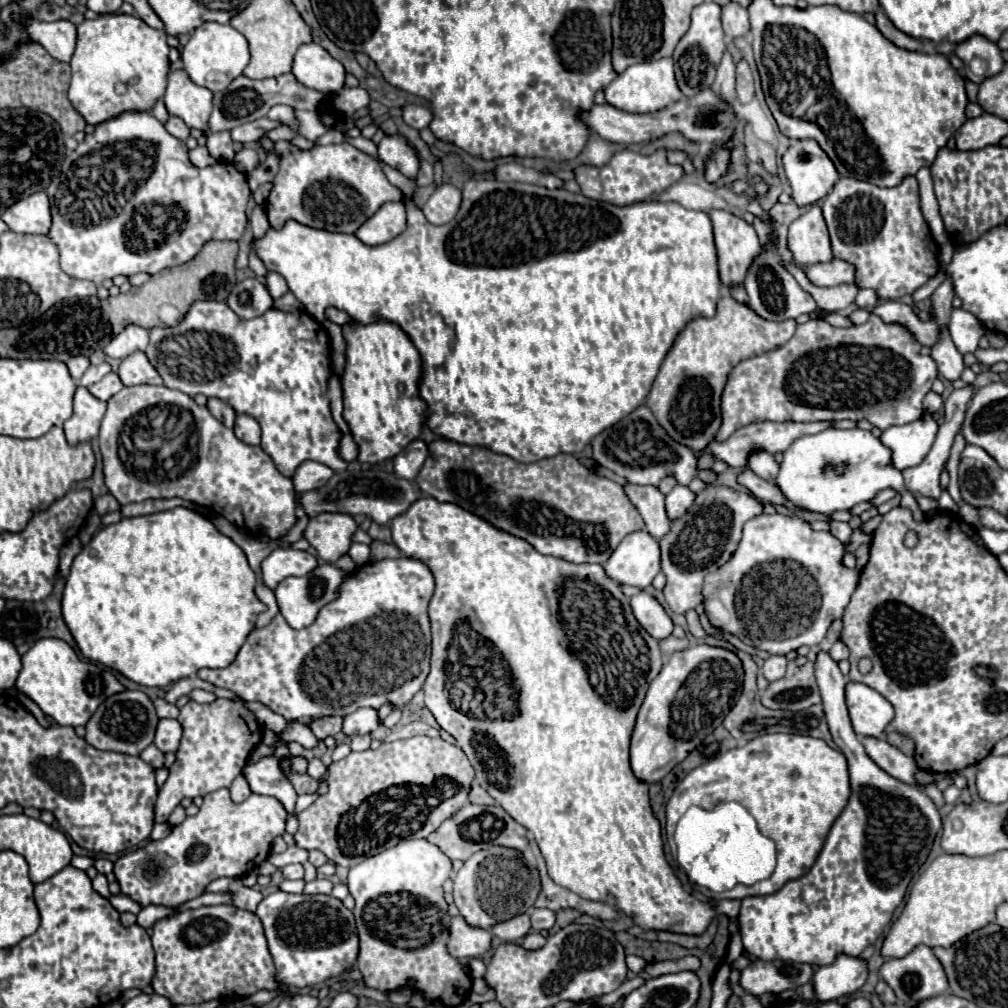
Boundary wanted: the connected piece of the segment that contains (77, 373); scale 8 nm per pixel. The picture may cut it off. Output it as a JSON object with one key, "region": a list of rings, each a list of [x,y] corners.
{"region":[[[70,357],[66,365],[70,369],[70,375],[78,381],[84,375],[84,371],[90,367],[90,359],[88,357]]]}

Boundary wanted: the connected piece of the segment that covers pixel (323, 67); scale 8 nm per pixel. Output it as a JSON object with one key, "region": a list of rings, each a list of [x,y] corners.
{"region":[[[318,43],[300,45],[294,55],[292,73],[296,79],[320,93],[336,93],[344,87],[344,67]]]}

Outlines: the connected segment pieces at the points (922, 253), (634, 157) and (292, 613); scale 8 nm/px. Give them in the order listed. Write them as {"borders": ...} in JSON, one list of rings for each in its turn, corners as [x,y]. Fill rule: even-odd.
{"borders":[[[[842,177],[824,197],[822,213],[828,225],[834,257],[852,263],[856,269],[856,285],[860,289],[874,289],[878,299],[900,299],[904,295],[912,295],[918,287],[922,287],[930,277],[940,271],[940,247],[934,241],[928,223],[924,221],[924,215],[920,211],[918,183],[914,177],[904,177],[904,181],[892,189],[880,189],[878,185],[872,185],[868,181]]],[[[658,149],[652,155],[640,155],[634,151],[618,151],[612,155],[612,159],[604,167],[592,167],[592,165],[580,165],[574,169],[574,179],[580,185],[580,193],[594,201],[604,201],[612,205],[632,205],[642,201],[652,201],[656,193],[666,191],[676,181],[684,177],[682,165],[672,165],[666,159],[666,149]]],[[[324,563],[320,567],[316,567],[310,575],[306,577],[286,577],[278,587],[276,587],[276,601],[278,601],[278,607],[280,607],[280,613],[284,615],[286,623],[292,627],[292,629],[302,629],[302,627],[308,627],[314,623],[318,611],[328,605],[328,601],[334,601],[336,599],[336,593],[338,593],[338,587],[344,583],[344,577],[348,577],[346,571],[342,571],[340,567],[336,565],[330,565],[330,563]]]]}

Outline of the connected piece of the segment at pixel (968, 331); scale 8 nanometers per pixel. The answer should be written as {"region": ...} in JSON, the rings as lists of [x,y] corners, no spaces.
{"region":[[[964,309],[952,311],[950,335],[960,353],[974,353],[978,349],[978,341],[984,333],[986,333],[986,329],[976,315],[972,315]]]}

